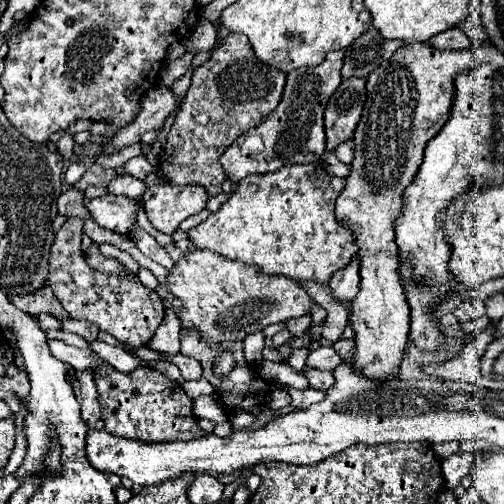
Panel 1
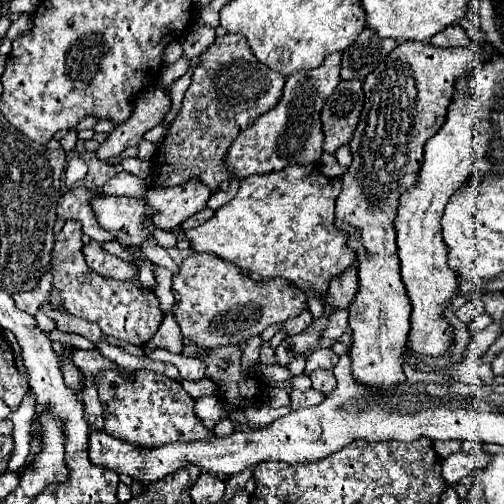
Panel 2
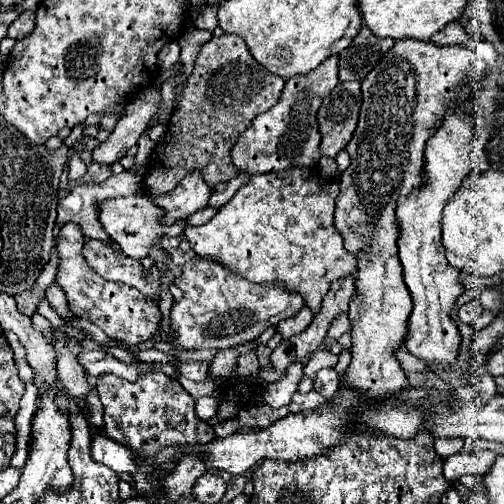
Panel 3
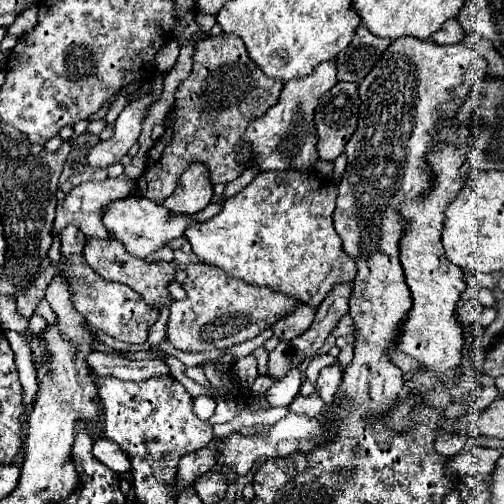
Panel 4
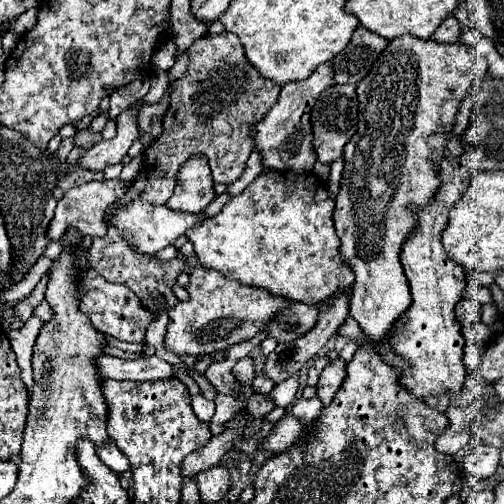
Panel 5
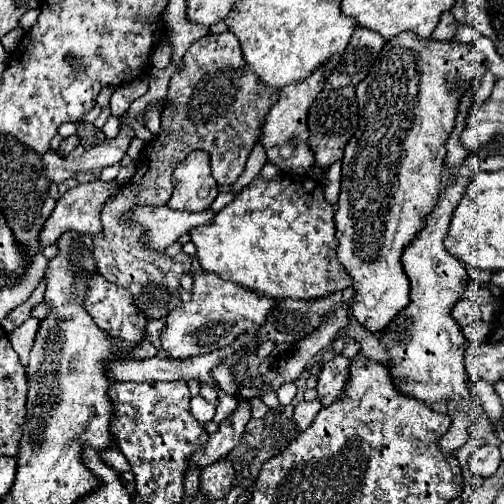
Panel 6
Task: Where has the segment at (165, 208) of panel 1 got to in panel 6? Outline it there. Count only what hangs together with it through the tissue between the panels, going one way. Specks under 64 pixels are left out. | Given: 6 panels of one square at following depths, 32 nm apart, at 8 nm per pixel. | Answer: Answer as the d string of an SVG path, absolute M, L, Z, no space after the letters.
M192 152L174 172L174 194L168 208L202 212L218 194L216 180L210 174L210 156L206 152Z

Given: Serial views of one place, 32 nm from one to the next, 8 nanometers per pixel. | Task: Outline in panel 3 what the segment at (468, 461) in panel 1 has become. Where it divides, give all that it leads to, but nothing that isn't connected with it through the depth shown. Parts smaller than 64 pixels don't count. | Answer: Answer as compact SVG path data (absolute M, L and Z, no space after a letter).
M472 450L472 452L458 452L444 460L444 478L448 482L456 482L466 474L482 474L488 472L496 452L490 450Z

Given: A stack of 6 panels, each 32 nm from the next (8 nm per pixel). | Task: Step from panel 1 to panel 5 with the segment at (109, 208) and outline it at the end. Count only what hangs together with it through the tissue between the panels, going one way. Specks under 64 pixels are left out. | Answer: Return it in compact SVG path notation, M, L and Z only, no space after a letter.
M132 200L128 204L122 204L122 208L116 208L114 214L110 216L108 224L118 228L120 234L128 240L128 244L132 244L132 248L136 248L136 252L140 254L154 254L166 246L170 246L176 238L180 238L188 228L202 224L204 216L196 214L196 216L188 216L186 212L172 212L166 206L156 206L144 200Z

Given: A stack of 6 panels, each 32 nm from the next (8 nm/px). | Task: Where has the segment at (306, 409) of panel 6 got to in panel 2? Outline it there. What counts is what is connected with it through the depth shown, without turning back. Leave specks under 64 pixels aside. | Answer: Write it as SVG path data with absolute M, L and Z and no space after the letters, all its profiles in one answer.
M314 388L306 390L306 392L300 392L300 390L292 390L292 408L298 410L298 408L310 408L310 406L316 406L324 400L324 394L322 392L316 392Z

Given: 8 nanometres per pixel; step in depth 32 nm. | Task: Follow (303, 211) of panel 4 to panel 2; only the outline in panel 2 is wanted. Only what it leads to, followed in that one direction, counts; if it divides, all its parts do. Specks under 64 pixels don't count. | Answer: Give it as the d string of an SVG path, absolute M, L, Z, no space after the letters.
M294 164L266 176L248 176L240 182L236 196L216 210L210 220L186 230L186 238L196 252L214 252L256 276L280 276L304 288L312 318L318 320L324 316L324 306L314 290L326 292L328 280L356 262L346 232L334 224L334 202L342 190L340 186L342 180L324 176L318 164Z

